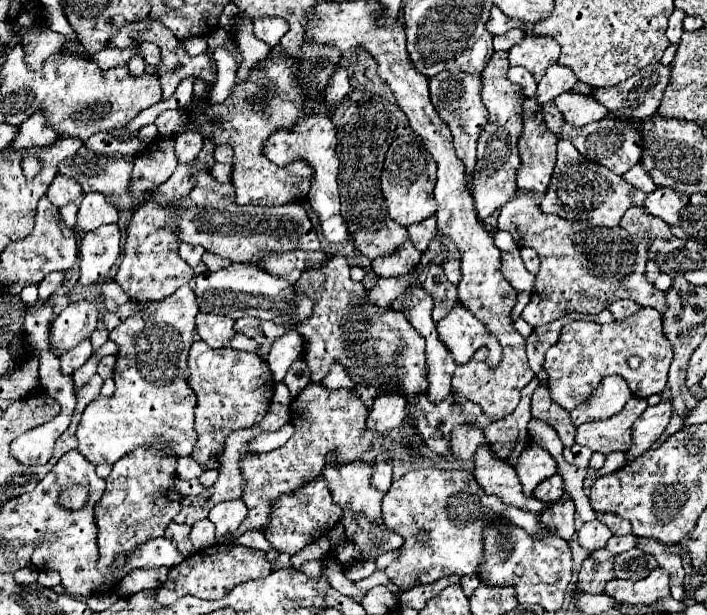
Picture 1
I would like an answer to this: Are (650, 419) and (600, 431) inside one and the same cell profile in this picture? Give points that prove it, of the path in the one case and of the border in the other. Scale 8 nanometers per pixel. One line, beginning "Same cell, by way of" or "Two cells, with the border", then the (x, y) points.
Two cells, with the border (623, 454), (628, 452), (628, 449), (632, 446), (633, 424), (649, 406)

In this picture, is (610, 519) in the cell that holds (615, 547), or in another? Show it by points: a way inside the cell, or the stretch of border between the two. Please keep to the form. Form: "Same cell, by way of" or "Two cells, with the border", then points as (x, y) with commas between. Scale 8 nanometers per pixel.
Two cells, with the border (613, 535), (626, 536), (631, 534)

